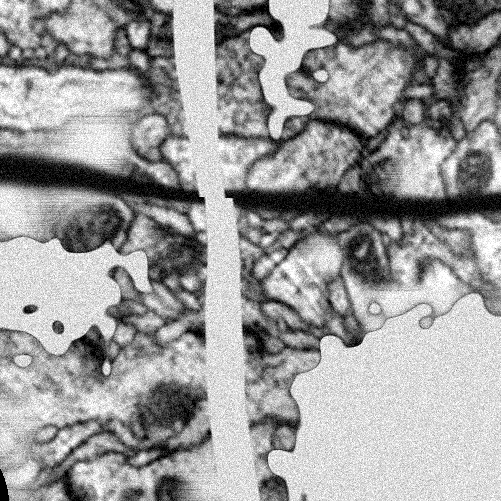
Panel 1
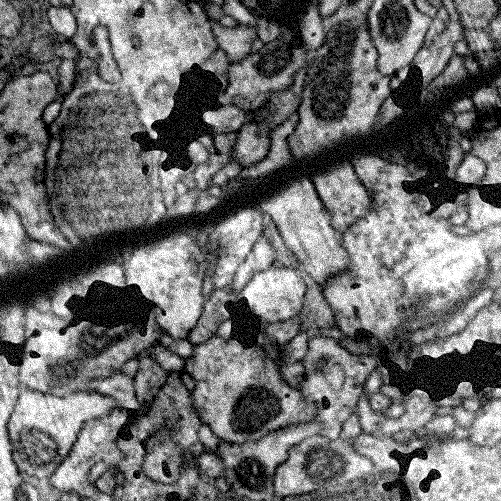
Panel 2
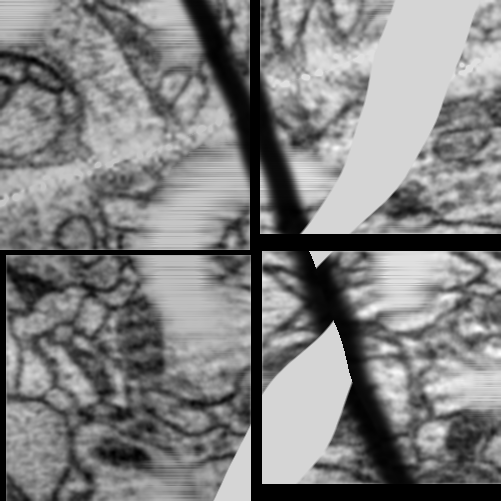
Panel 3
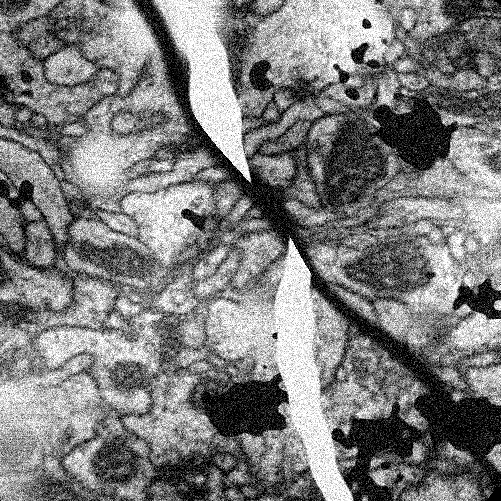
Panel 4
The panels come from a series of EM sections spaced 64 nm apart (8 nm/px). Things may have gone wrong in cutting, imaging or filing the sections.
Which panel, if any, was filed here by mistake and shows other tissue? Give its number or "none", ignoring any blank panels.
3

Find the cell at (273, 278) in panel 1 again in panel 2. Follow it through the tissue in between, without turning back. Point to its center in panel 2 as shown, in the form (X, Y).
(166, 271)

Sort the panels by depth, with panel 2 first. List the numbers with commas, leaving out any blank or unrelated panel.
2, 4, 1

